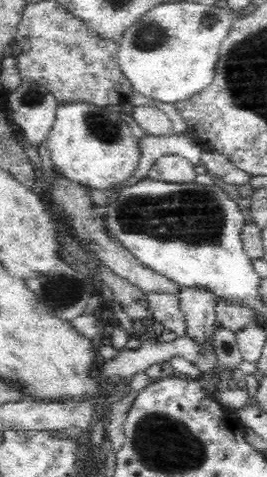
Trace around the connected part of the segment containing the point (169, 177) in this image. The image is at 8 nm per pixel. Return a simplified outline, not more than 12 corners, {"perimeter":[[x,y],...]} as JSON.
{"perimeter":[[186,157],[152,160],[147,178],[173,184],[194,182]]}

